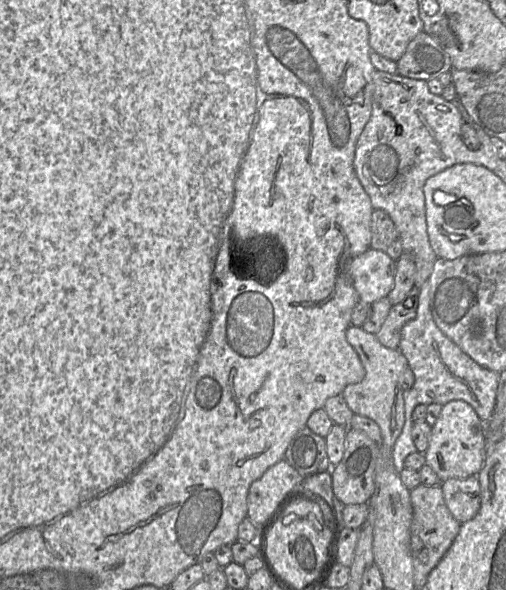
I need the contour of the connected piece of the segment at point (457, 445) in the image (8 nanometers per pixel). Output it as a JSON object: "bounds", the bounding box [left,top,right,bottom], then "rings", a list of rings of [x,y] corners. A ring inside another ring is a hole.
{"bounds":[424,400,485,480],"rings":[[[452,400],[442,405],[442,410],[431,427],[429,443],[424,451],[425,464],[432,468],[439,480],[464,479],[477,475],[485,460],[484,421],[473,407],[463,400]]]}

